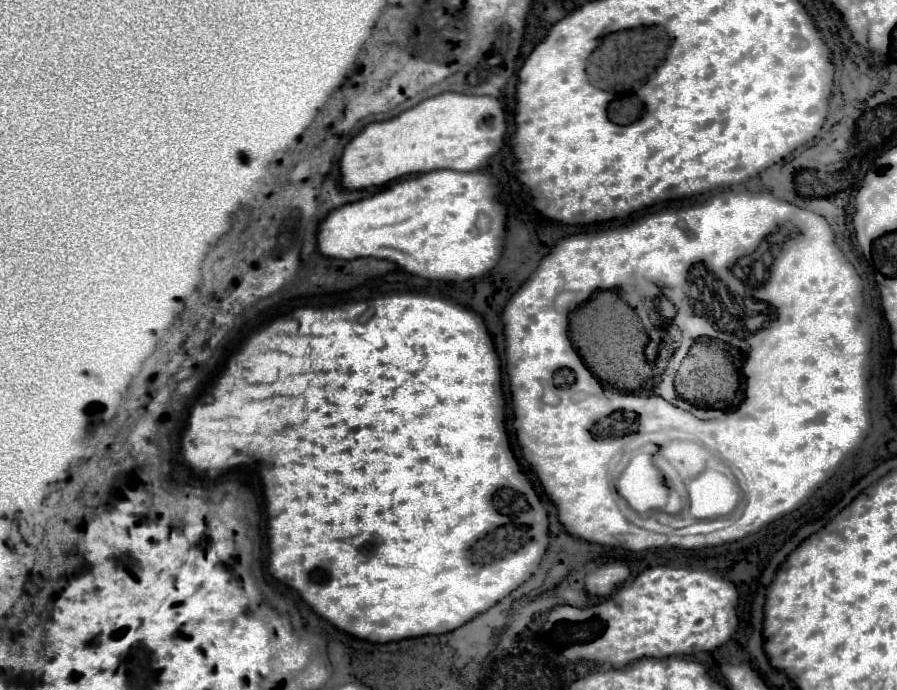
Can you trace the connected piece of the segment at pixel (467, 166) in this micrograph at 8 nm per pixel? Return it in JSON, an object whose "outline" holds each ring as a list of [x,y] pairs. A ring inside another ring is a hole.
{"outline":[[[446,91],[436,97],[420,101],[416,107],[402,111],[394,119],[370,123],[362,133],[358,133],[346,145],[344,155],[340,159],[342,185],[346,189],[366,189],[366,187],[382,187],[388,181],[408,173],[428,173],[434,169],[476,171],[482,169],[488,163],[488,159],[502,149],[504,135],[506,135],[506,111],[500,99],[490,95],[460,95],[454,91]]]}

